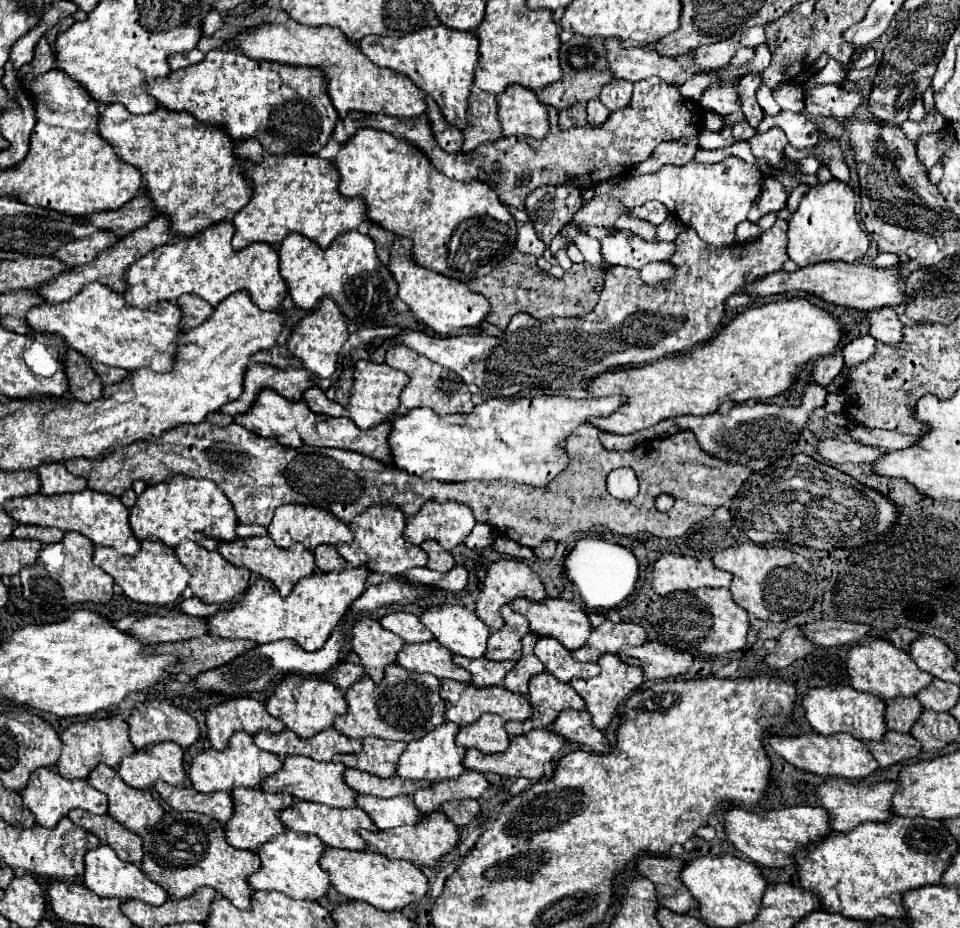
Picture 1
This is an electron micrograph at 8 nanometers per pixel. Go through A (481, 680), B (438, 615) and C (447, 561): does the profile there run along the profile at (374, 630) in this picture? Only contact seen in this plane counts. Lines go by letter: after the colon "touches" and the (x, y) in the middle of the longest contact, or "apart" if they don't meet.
A: apart
B: apart
C: apart

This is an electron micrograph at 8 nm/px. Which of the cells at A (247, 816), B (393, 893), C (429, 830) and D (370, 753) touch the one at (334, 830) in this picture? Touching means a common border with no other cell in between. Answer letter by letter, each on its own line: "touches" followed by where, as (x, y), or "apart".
A: touches (283, 810)
B: touches (347, 848)
C: touches (363, 837)
D: apart

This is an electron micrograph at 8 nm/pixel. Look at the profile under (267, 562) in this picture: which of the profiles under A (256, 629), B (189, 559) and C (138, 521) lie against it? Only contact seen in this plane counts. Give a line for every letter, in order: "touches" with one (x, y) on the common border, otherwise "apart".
A: touches (291, 589)
B: touches (231, 563)
C: touches (226, 541)

